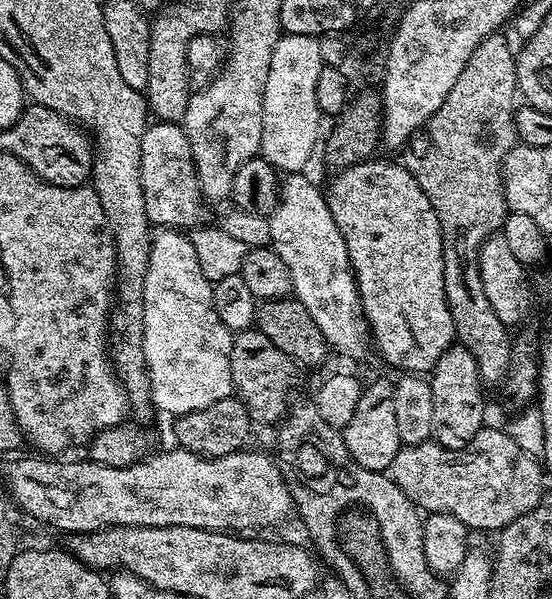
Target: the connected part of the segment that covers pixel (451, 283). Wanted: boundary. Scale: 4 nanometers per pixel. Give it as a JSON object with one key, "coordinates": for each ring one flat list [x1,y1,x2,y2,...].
{"coordinates":[[502,33,490,34,469,56,469,64,461,72,457,84,445,96,445,104,433,112,423,129,411,139,406,151,405,165,407,171,421,184,421,192,429,196,429,204,433,204,433,212,437,212,437,220,441,223,443,233,443,263,445,264,445,296,449,304,449,312,453,316,455,336,458,345,469,348,473,352,473,360,477,360,477,372,484,387,498,387,507,377,507,369,511,363,512,331,497,318,493,306,485,296,478,268,479,253,491,234,500,233,503,222,508,216,507,201,503,191,503,161,509,151,517,144,515,133,515,111,517,109,517,87,515,85,516,51,502,38]]}

